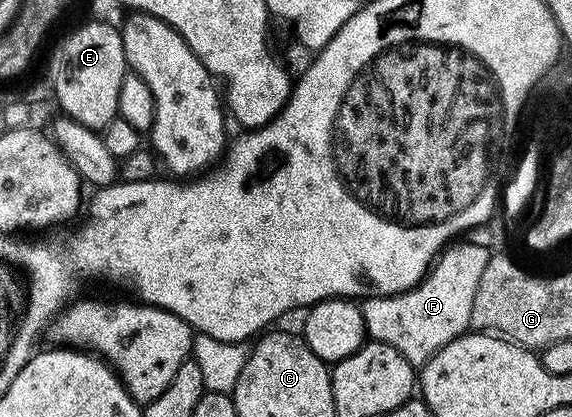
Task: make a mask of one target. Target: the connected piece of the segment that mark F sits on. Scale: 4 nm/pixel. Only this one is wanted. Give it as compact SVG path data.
M463 241L452 242L439 252L435 262L431 264L427 274L417 286L402 291L400 295L377 295L362 300L363 320L368 336L374 342L384 343L397 349L397 353L401 353L401 357L405 357L405 361L409 361L416 369L430 361L433 353L449 345L449 341L467 334L471 327L477 281L481 281L481 273L485 273L485 265L489 265L493 251L491 247L482 247L470 241L459 242Z

